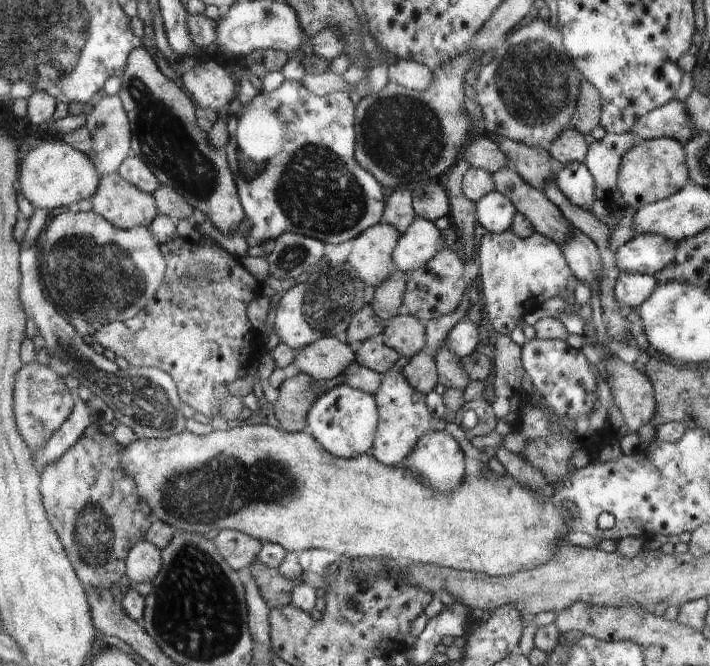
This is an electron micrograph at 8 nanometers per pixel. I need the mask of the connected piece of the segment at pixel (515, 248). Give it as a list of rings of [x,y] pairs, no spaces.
[[[511,229],[499,234],[488,232],[482,238],[478,260],[481,272],[478,282],[483,286],[486,298],[485,312],[497,334],[510,335],[520,318],[534,312],[546,300],[562,298],[568,304],[575,304],[574,290],[580,282],[557,244],[540,233],[523,239]]]

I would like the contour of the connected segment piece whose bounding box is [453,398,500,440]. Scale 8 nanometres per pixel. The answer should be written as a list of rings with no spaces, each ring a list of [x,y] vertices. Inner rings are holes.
[[[476,398],[473,401],[465,402],[464,406],[456,412],[453,422],[462,427],[462,417],[464,416],[464,412],[468,410],[476,412],[476,416],[478,417],[478,424],[476,424],[474,428],[465,429],[469,440],[472,437],[483,437],[496,432],[500,420],[496,417],[496,414],[494,414],[494,410],[492,410],[492,403],[482,398]]]

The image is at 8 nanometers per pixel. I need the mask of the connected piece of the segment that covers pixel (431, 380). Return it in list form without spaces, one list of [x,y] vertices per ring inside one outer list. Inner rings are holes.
[[[424,350],[411,357],[408,364],[403,367],[403,377],[422,394],[432,392],[438,384],[435,358],[425,353]]]

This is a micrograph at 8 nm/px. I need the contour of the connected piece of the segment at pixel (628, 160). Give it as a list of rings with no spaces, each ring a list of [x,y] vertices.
[[[673,138],[645,139],[636,143],[623,157],[619,170],[619,188],[626,206],[644,206],[663,201],[682,190],[690,182],[687,150],[683,143]]]

